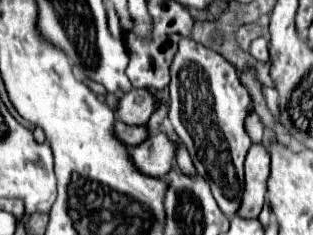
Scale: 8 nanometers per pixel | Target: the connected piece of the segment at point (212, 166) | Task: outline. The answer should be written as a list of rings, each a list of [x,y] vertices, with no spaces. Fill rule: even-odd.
[[[183,38],[171,62],[169,82],[169,120],[185,142],[195,170],[209,180],[219,208],[233,216],[243,194],[243,160],[251,140],[243,128],[249,114],[249,92],[239,82],[235,68],[215,50]]]

